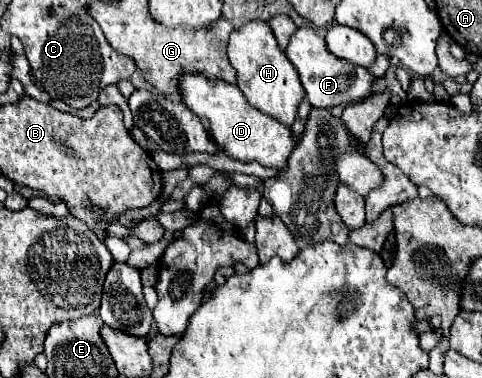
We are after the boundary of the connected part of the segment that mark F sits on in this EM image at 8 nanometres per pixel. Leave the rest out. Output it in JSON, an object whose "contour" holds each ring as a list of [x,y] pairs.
{"contour":[[[300,26],[292,36],[288,46],[284,48],[284,54],[288,56],[288,60],[294,64],[294,68],[298,70],[300,82],[306,90],[306,98],[310,100],[312,106],[316,108],[334,108],[340,106],[344,102],[352,102],[352,100],[360,100],[366,94],[370,94],[370,86],[374,82],[374,76],[356,64],[344,62],[340,58],[336,58],[334,54],[328,52],[324,38],[316,36],[312,26]]]}

